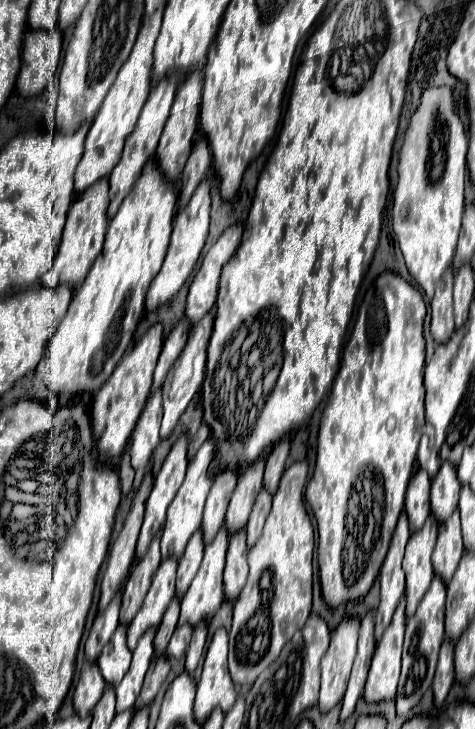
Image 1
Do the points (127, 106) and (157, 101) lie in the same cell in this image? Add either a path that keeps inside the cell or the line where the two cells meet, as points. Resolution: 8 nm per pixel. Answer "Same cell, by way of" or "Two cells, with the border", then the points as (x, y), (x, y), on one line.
Two cells, with the border (109, 177), (122, 157), (126, 138), (136, 127), (140, 112), (151, 92), (152, 84)

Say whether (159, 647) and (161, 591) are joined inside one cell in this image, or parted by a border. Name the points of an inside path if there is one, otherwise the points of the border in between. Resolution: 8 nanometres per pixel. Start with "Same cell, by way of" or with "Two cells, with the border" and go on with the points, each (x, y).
Two cells, with the border (157, 629), (159, 628), (161, 621), (163, 620), (164, 614), (166, 613), (168, 606), (171, 604), (172, 598), (175, 597)

